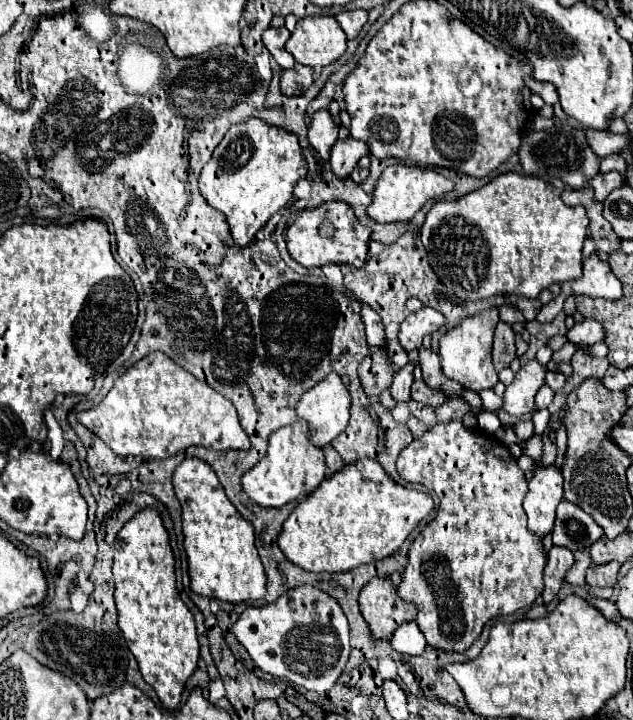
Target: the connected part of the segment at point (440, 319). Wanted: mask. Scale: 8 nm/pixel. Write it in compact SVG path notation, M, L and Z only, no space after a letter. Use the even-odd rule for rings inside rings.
M420 308L406 316L406 320L400 324L400 344L408 352L412 348L422 346L422 338L426 334L436 332L444 326L444 316L438 314L434 308Z

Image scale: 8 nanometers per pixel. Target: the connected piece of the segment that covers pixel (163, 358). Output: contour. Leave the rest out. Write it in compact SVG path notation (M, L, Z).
M150 352L130 366L96 408L78 412L76 418L118 456L142 456L150 460L174 456L188 446L212 450L250 448L250 440L230 400L196 380L162 352Z

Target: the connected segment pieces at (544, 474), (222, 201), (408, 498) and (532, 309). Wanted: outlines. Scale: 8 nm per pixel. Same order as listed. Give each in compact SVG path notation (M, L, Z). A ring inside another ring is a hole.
M554 466L538 468L528 482L528 494L524 498L524 510L528 516L530 532L544 538L556 518L556 506L562 500L562 474Z
M248 118L230 126L202 168L200 194L214 210L224 214L232 240L238 246L248 246L268 218L286 206L296 182L304 178L306 172L296 134L268 126L258 118Z
M358 458L354 464L346 464L340 472L326 478L314 494L308 494L294 508L278 534L278 546L292 564L308 572L346 572L372 560L392 556L410 532L432 512L432 508L434 502L430 494L394 482L376 460Z
M520 296L520 298L516 300L516 308L524 314L526 320L534 320L536 314L540 312L542 304L540 304L538 300L530 300L530 298L522 298L522 296Z

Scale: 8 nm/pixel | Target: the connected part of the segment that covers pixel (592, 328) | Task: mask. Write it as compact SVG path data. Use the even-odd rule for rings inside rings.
M582 320L582 322L576 322L566 332L566 336L576 346L580 346L580 344L596 344L596 342L604 340L604 328L596 320Z

